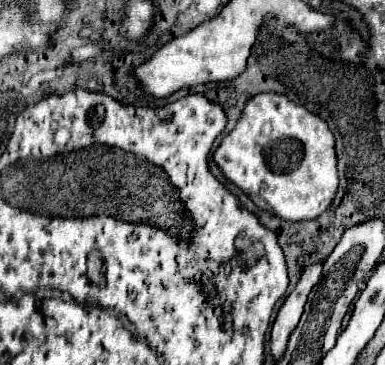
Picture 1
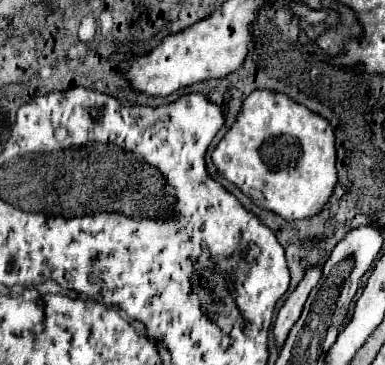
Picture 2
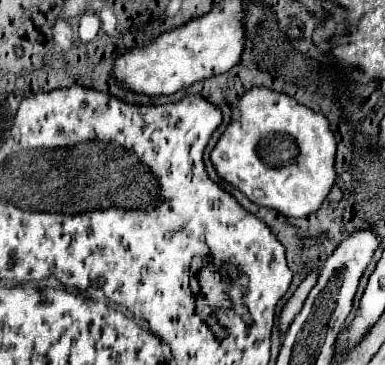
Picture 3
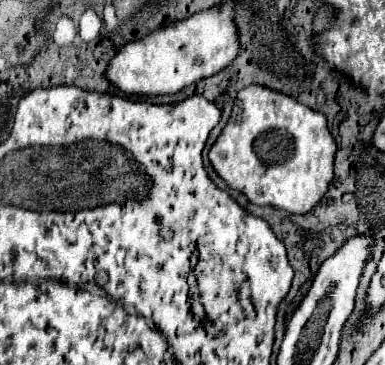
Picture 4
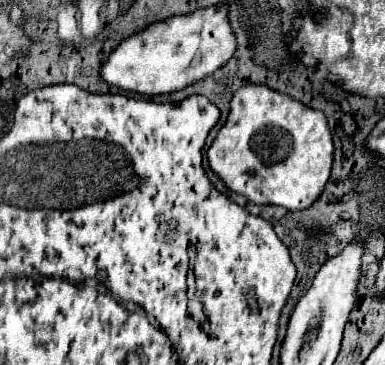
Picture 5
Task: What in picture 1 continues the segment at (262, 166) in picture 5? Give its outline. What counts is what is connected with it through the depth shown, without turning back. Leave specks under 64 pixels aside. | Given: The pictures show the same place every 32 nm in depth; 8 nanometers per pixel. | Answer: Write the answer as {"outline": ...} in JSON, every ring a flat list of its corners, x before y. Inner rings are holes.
{"outline":[[274,92,256,94,246,102,234,130,224,136,212,158,258,208,290,222,318,218,330,208,338,188,334,134,328,124]]}

